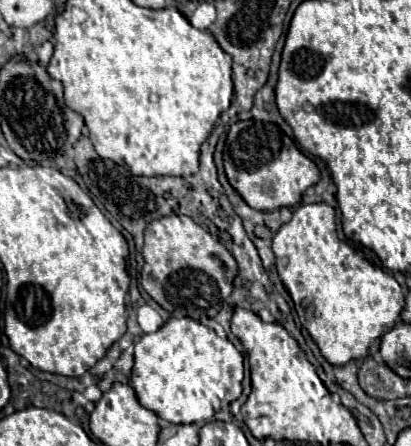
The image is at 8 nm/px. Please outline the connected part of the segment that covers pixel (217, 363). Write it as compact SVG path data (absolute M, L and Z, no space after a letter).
M168 319L156 333L146 333L134 345L134 369L132 369L132 387L138 395L138 401L152 409L158 417L170 423L204 423L214 419L214 413L222 409L222 403L238 399L242 395L242 377L244 377L244 357L228 341L220 339L214 329L190 319Z

